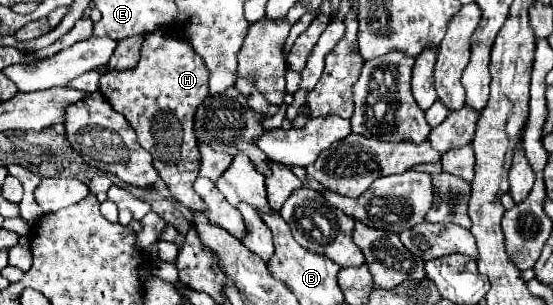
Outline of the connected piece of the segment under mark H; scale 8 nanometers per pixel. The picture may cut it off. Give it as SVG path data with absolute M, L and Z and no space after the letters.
M166 32L146 34L143 43L136 68L102 74L100 92L132 124L140 146L152 154L172 198L194 212L206 214L204 200L192 188L200 170L200 152L192 126L196 106L208 96L208 68L188 42L168 38Z

